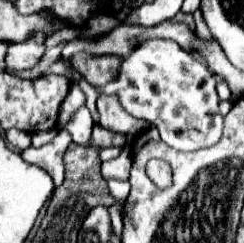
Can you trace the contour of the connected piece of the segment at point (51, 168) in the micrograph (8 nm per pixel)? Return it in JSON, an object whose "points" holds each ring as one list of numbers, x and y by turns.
{"points":[[58,131,58,135,44,147,34,149,28,147,22,153,22,159,28,163,34,163,38,167,42,167,44,171,48,171,48,175,52,175,54,183,60,185,64,181,64,165,62,165,62,155,66,151,66,147,72,143,70,135,66,131]]}

